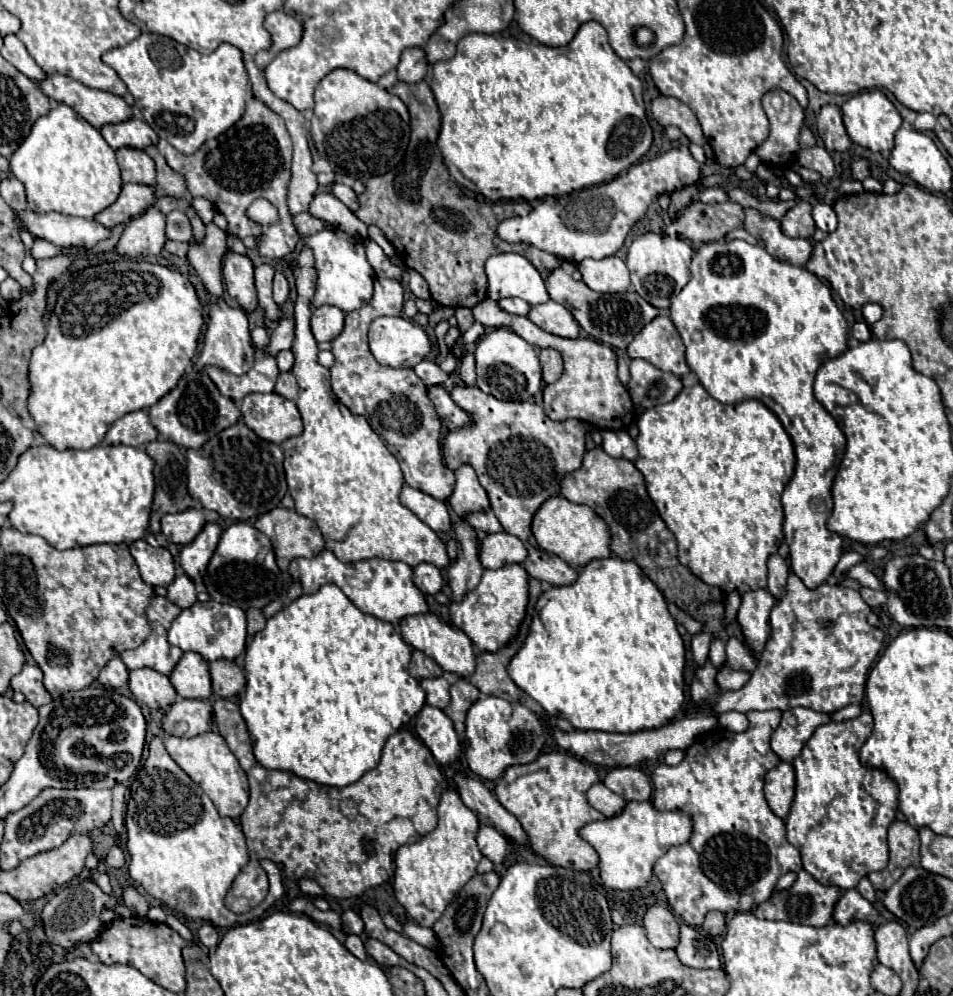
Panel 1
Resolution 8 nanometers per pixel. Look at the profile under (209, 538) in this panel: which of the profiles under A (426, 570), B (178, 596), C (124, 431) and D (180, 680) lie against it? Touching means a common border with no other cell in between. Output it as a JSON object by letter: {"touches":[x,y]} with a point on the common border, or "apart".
{"A":"apart","B":{"touches":[190,577]},"C":"apart","D":"apart"}

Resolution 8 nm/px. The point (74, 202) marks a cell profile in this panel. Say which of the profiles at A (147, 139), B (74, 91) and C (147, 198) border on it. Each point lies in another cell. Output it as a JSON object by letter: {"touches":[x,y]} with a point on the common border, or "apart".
{"A":{"touches":[106,140]},"B":{"touches":[78,114]},"C":{"touches":[112,202]}}

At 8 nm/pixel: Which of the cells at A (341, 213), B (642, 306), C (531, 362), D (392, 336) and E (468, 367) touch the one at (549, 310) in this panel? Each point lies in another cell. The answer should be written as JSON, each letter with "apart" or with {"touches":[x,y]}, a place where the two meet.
{"A":"apart","B":{"touches":[568,311]},"C":"apart","D":"apart","E":"apart"}

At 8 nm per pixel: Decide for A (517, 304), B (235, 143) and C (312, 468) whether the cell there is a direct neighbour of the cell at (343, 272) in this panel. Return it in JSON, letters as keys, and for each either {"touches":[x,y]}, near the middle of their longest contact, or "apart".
{"A":"apart","B":{"touches":[292,251]},"C":{"touches":[314,267]}}

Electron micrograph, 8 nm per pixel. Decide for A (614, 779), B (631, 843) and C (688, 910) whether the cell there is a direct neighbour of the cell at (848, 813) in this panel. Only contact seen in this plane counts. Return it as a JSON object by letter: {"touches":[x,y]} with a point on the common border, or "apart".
{"A":"apart","B":"apart","C":{"touches":[793,845]}}

